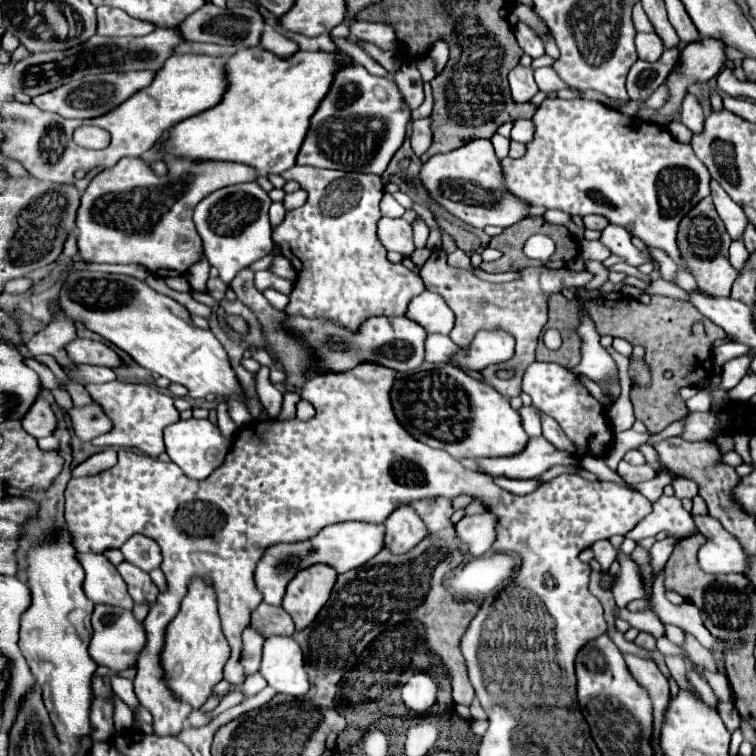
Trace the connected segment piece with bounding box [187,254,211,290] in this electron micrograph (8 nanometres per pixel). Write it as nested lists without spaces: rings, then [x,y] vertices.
[[[205,254],[201,256],[201,262],[199,262],[199,264],[195,264],[195,266],[189,268],[187,280],[189,280],[189,284],[191,284],[195,290],[205,290],[205,282],[207,282],[207,278],[209,278],[209,268],[211,268],[211,266],[207,264]]]

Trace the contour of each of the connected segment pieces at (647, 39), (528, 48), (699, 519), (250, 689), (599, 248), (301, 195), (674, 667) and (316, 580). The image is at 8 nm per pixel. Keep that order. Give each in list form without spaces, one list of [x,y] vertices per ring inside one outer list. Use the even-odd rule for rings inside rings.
[[[654,32],[637,33],[635,45],[638,58],[645,60],[645,62],[655,62],[663,54],[663,50],[665,50],[663,42],[659,38],[655,38]]]
[[[517,24],[515,26],[515,38],[517,38],[519,46],[523,48],[523,52],[529,54],[531,58],[539,58],[539,56],[545,54],[543,42],[539,40],[539,36],[531,28],[527,28],[525,24]]]
[[[709,514],[693,516],[695,526],[707,538],[707,544],[699,550],[699,566],[707,574],[729,574],[729,572],[745,572],[747,556],[737,542],[715,518]]]
[[[261,674],[247,676],[247,678],[243,680],[243,684],[239,684],[239,688],[241,688],[241,692],[243,692],[243,696],[245,696],[245,698],[249,698],[249,696],[253,696],[253,694],[261,692],[265,686],[267,686],[267,682],[261,678]]]
[[[582,239],[579,244],[578,257],[583,258],[583,260],[597,260],[602,262],[611,256],[611,252],[598,240],[588,241]]]
[[[301,188],[301,190],[297,190],[297,192],[287,194],[287,196],[285,196],[285,200],[283,200],[283,204],[285,204],[285,208],[287,208],[287,210],[303,206],[303,204],[305,204],[305,190]]]
[[[671,654],[671,656],[667,656],[667,658],[665,658],[665,664],[667,664],[671,676],[677,680],[679,688],[693,690],[693,688],[685,682],[685,670],[687,670],[687,664],[685,664],[685,660],[683,660],[679,654]]]
[[[315,564],[301,570],[287,586],[283,608],[291,614],[295,630],[305,630],[329,600],[337,572],[331,566]]]

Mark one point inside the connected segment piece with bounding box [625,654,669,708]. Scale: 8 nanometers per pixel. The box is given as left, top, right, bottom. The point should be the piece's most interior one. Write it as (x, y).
(646, 672)

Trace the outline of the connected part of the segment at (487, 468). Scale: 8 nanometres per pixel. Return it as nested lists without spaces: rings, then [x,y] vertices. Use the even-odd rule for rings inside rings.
[[[543,436],[531,438],[523,448],[523,454],[513,454],[507,458],[479,458],[475,460],[479,472],[485,472],[493,478],[537,478],[551,466],[575,464],[577,458],[569,452],[557,450]]]

